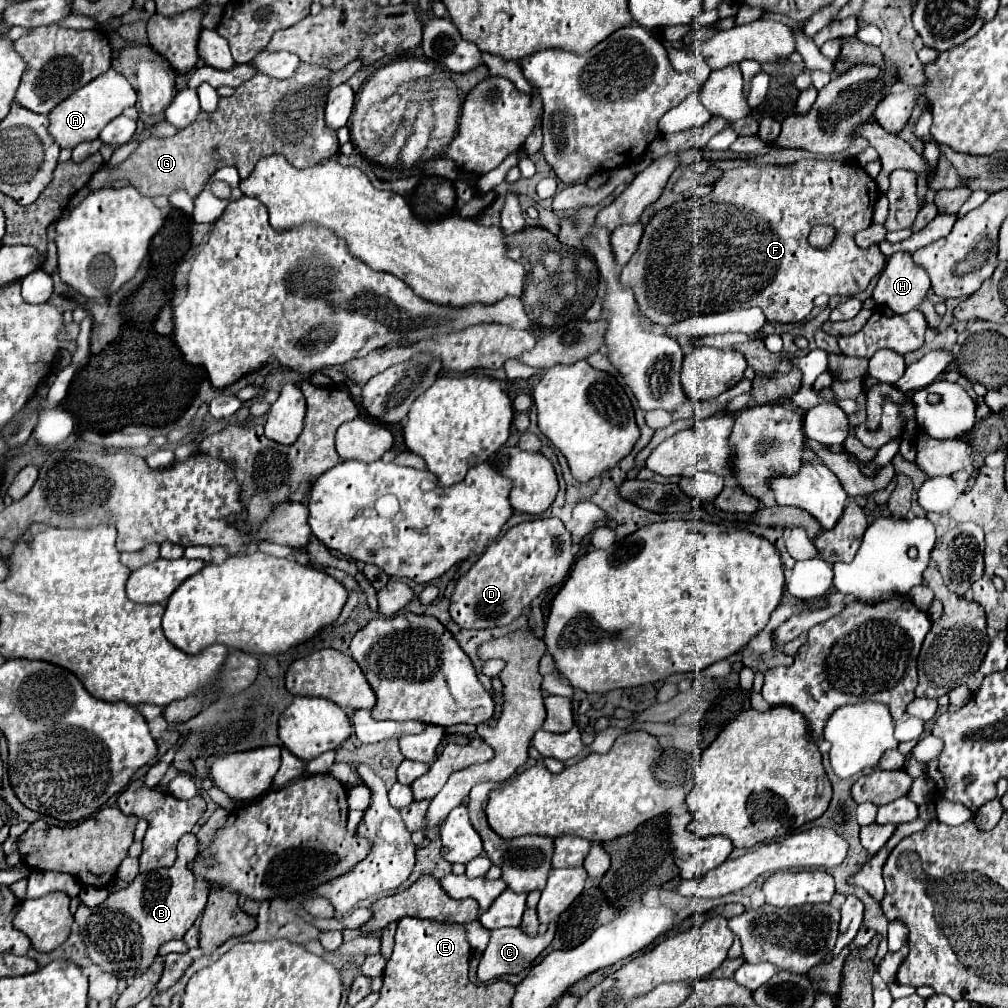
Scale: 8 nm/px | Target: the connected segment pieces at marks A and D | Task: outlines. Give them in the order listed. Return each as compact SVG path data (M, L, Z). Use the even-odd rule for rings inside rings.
M109 69L109 71L101 73L101 77L93 79L89 85L85 85L85 89L73 93L73 97L67 97L65 101L61 101L61 105L57 105L57 109L53 109L53 113L49 113L49 121L51 121L49 133L65 149L73 149L75 145L79 145L83 141L95 141L99 137L101 129L109 121L119 117L127 107L133 107L135 101L137 101L137 95L135 95L133 87L129 85L129 81L115 69Z
M553 517L519 523L501 539L493 541L477 563L459 577L449 603L451 619L465 629L511 625L539 593L561 585L573 563L575 545L561 519Z

